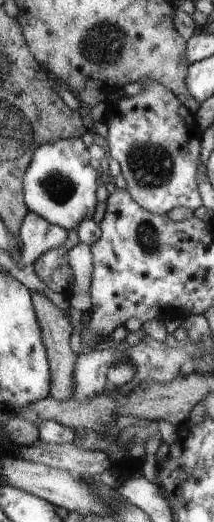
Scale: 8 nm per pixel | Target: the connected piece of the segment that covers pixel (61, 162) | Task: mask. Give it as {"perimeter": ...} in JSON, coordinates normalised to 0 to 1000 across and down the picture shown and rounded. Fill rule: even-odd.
{"perimeter":[[[290,264],[173,282],[107,335],[107,383],[140,406],[173,408],[243,431],[290,433],[308,443],[355,439],[374,425],[430,418],[453,398],[449,362],[472,347],[421,318],[421,295],[379,264]]]}

